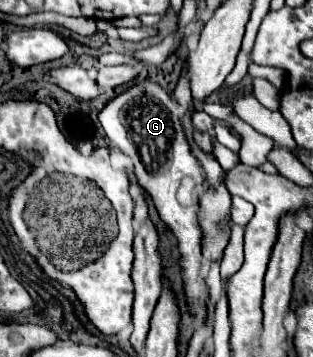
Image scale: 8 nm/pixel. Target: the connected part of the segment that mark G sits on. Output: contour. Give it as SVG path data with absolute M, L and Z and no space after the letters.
M146 79L138 85L128 87L120 95L116 95L112 101L108 101L106 107L98 113L98 119L110 143L132 157L134 173L140 187L150 195L154 207L158 209L160 219L168 225L168 229L178 239L184 295L186 295L190 315L194 319L208 319L210 311L206 309L206 303L204 303L208 297L208 285L206 285L206 271L202 267L204 235L202 235L202 227L198 227L200 207L198 203L182 205L178 201L178 189L184 177L192 177L196 181L196 189L200 189L204 183L202 165L198 157L192 153L192 145L184 133L182 117L186 113L188 111L174 99L174 95L164 91L158 83Z

